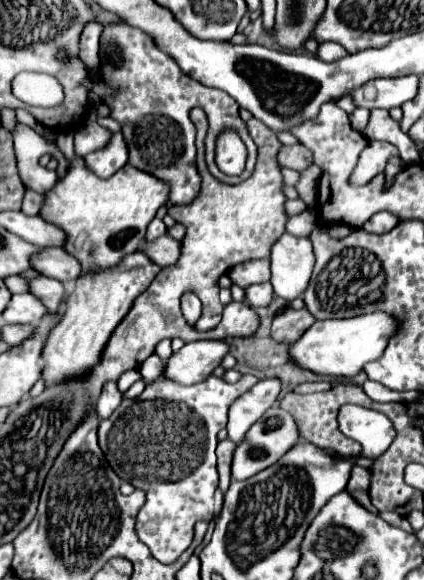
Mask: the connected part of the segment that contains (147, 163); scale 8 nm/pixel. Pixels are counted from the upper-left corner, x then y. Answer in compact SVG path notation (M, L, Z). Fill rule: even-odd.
M103 24L101 44L113 44L119 48L119 66L113 64L107 50L99 52L99 60L103 84L115 88L115 92L103 102L111 112L109 116L121 124L121 134L129 150L129 164L167 182L171 188L171 204L187 204L199 194L201 180L195 168L195 126L189 120L189 110L195 106L201 106L209 121L205 138L205 162L209 172L217 180L227 184L239 184L251 176L257 161L257 146L250 137L245 122L239 118L239 106L231 96L227 96L227 92L207 88L197 80L185 76L179 66L167 54L163 54L145 32L127 24ZM224 127L237 131L247 148L247 166L239 176L227 176L215 164L213 142L216 142Z

